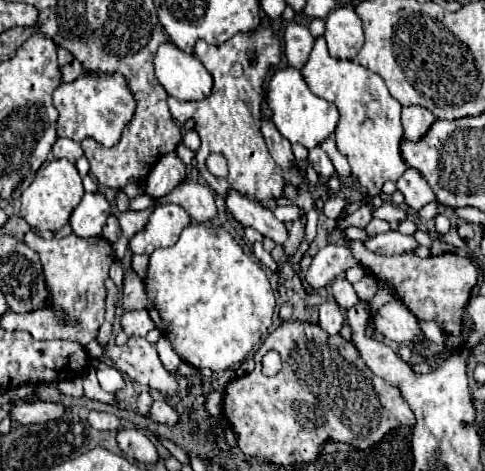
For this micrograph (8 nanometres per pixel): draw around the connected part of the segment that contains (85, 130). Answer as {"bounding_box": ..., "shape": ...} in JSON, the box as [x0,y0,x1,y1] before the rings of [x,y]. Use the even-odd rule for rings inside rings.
{"bounding_box":[53,72,135,148],"shape":[[[87,72],[73,82],[61,84],[53,92],[53,106],[59,112],[57,120],[57,136],[71,138],[81,142],[85,138],[93,138],[105,148],[111,148],[119,142],[123,128],[133,120],[135,114],[135,96],[127,86],[123,74],[101,74],[101,72]]]}

